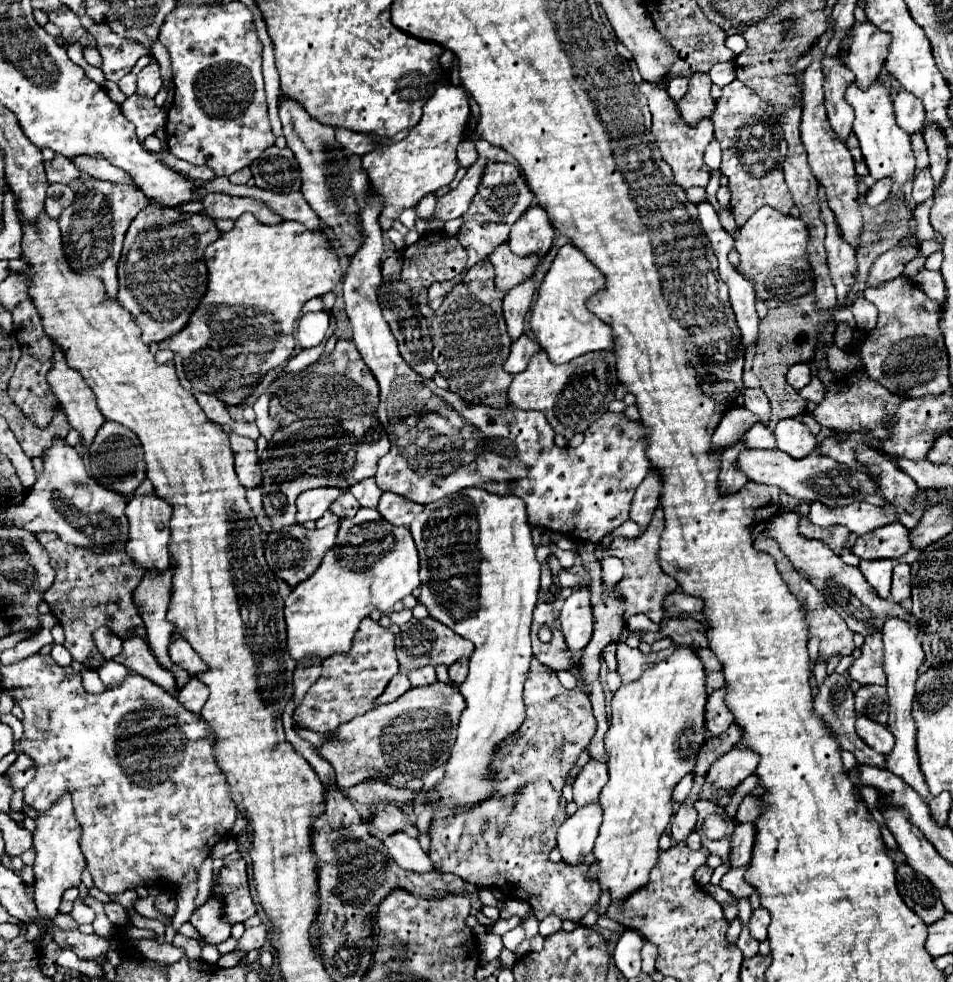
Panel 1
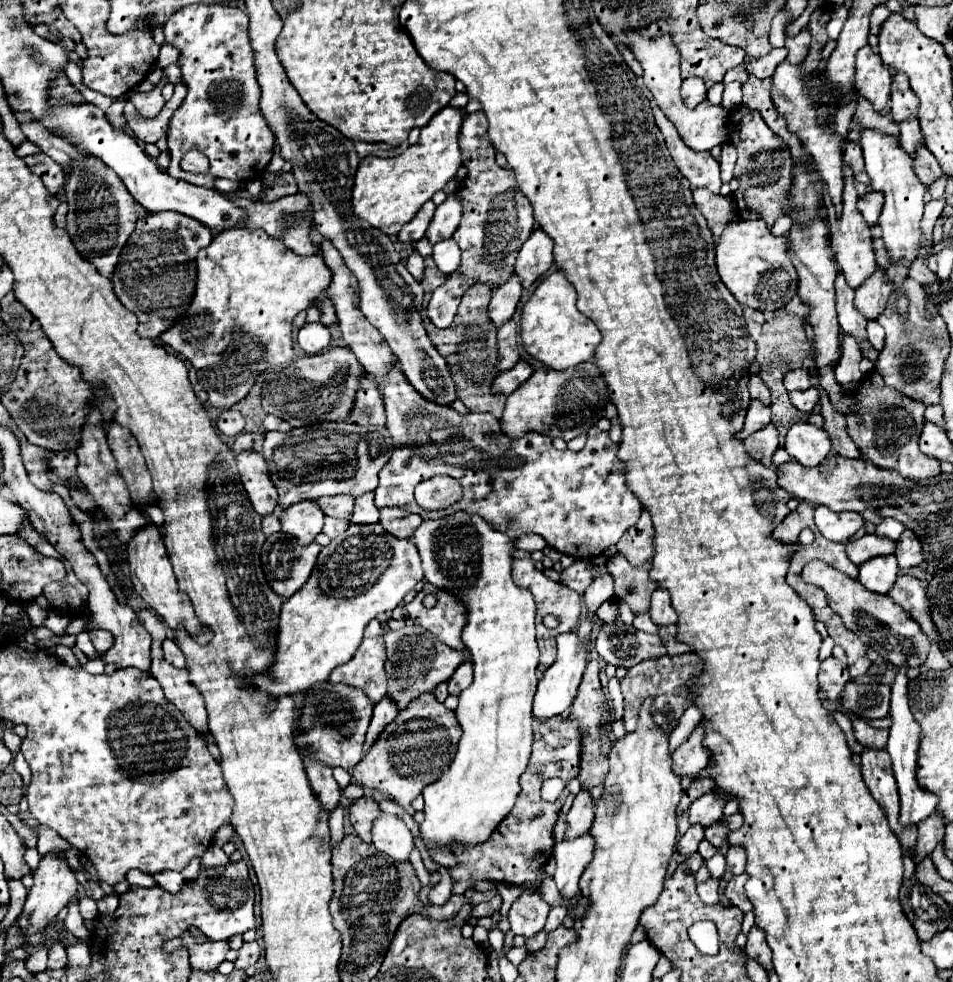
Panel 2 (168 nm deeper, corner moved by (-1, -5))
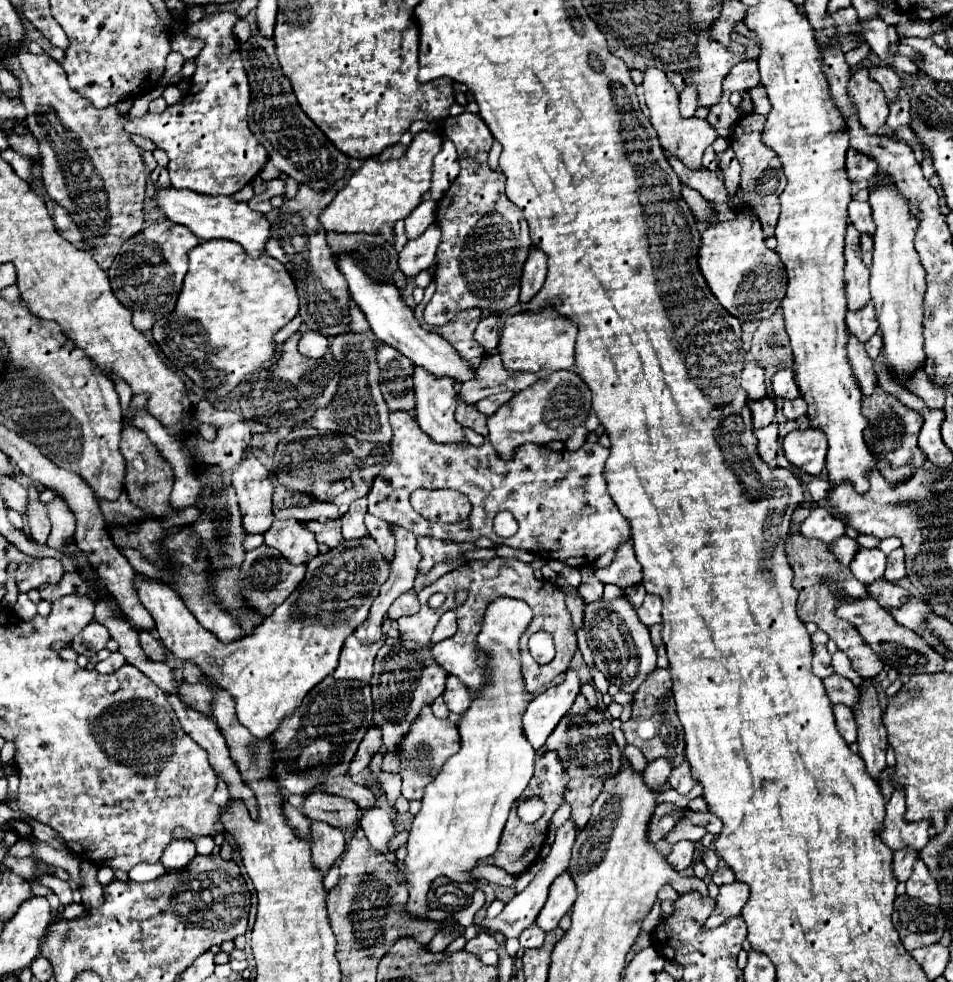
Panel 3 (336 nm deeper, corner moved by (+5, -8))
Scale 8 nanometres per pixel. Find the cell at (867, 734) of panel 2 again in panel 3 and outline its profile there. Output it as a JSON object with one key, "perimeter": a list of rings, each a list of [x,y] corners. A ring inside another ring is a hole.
{"perimeter":[[[834,706],[834,718],[836,718],[836,728],[838,728],[840,736],[848,744],[856,742],[858,726],[856,726],[856,720],[854,720],[854,712],[848,710],[848,706]]]}

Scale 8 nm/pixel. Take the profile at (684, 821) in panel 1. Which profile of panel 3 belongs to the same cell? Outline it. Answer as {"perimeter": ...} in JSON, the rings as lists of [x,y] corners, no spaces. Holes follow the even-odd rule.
{"perimeter":[[[690,840],[676,842],[676,844],[672,846],[672,852],[668,854],[668,864],[670,864],[674,870],[684,870],[684,868],[688,868],[692,860],[694,860],[694,842],[690,842]]]}

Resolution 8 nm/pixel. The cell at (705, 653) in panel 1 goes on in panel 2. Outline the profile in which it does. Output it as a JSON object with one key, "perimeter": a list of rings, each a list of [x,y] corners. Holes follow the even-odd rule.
{"perimeter":[[[694,653],[674,655],[674,657],[660,657],[660,659],[648,659],[638,663],[636,667],[628,669],[626,679],[622,681],[622,693],[624,693],[624,727],[626,733],[636,731],[638,723],[638,707],[644,703],[644,699],[654,699],[652,715],[658,727],[666,733],[672,733],[682,717],[682,713],[692,705],[692,695],[688,693],[686,681],[690,681],[696,673],[702,671],[702,663]]]}

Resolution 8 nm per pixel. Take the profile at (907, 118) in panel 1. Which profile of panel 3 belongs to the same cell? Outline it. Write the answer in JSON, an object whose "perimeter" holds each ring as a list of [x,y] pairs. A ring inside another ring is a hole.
{"perimeter":[[[872,66],[870,76],[872,76],[872,80],[876,80],[882,86],[888,102],[898,100],[900,90],[902,90],[902,78],[896,74],[894,68],[890,68],[890,66]]]}

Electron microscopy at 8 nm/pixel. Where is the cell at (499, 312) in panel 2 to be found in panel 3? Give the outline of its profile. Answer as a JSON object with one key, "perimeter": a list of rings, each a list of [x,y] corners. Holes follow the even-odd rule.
{"perimeter":[[[490,312],[486,318],[482,318],[474,332],[474,338],[484,346],[486,352],[494,350],[500,342],[500,316],[496,312]]]}

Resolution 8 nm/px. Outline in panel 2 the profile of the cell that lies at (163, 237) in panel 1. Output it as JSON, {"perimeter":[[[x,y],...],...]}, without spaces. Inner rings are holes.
{"perimeter":[[[150,213],[148,217],[140,219],[136,223],[136,229],[132,231],[130,239],[126,241],[126,247],[120,253],[118,265],[112,273],[112,283],[116,297],[122,301],[126,309],[138,315],[140,325],[138,333],[146,339],[158,339],[162,331],[170,329],[178,317],[184,315],[188,309],[194,287],[196,287],[196,251],[208,247],[212,241],[210,229],[202,227],[202,223],[174,213]],[[144,251],[172,251],[172,255],[158,255],[140,259]]]}

